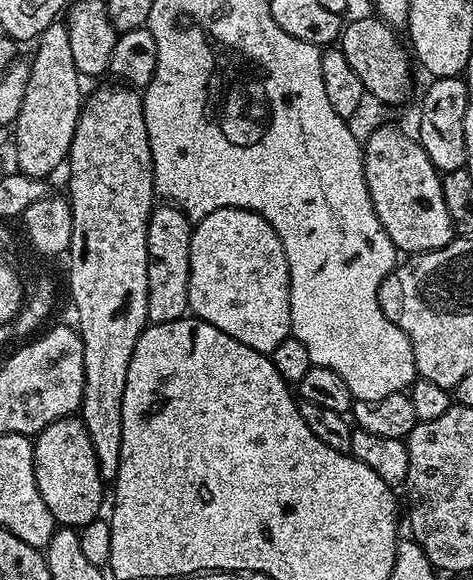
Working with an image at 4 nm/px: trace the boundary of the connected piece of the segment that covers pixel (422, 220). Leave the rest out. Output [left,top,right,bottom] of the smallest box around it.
[362,124,455,253]

